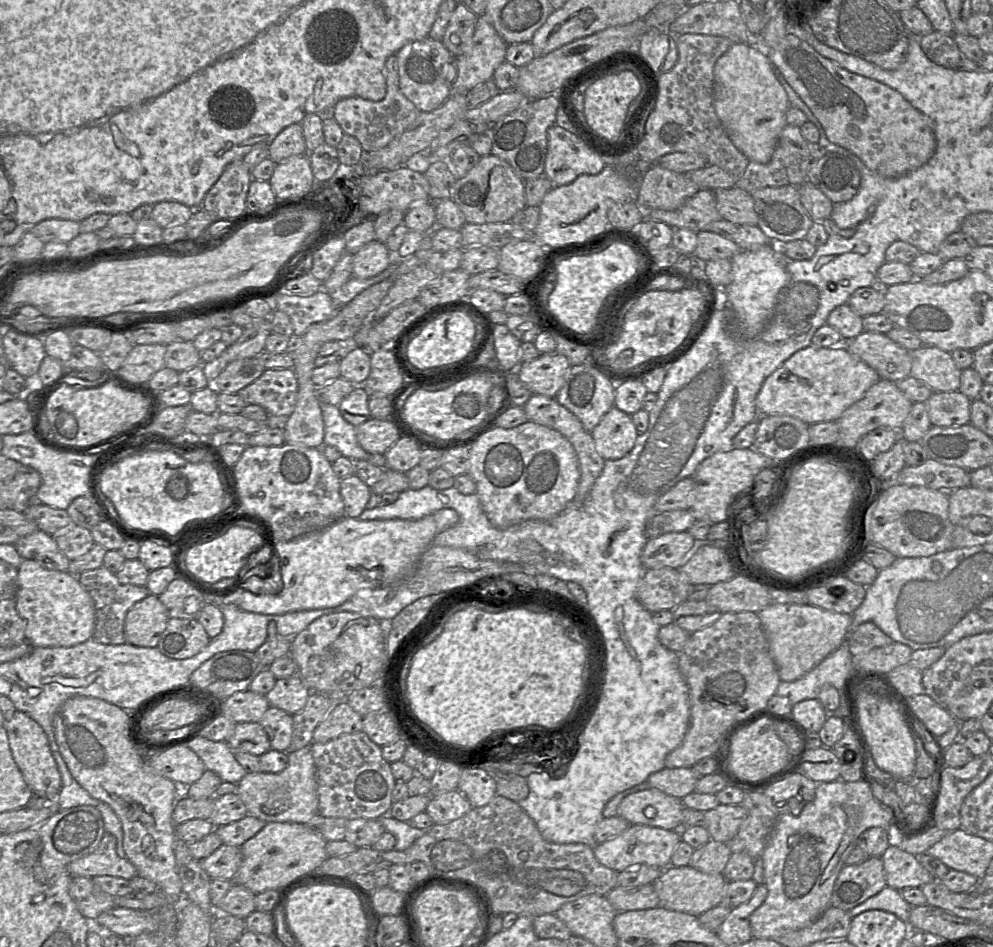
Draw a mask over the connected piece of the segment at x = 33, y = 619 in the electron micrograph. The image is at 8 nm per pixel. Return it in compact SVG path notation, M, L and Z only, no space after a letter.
M23 560L18 570L17 612L25 622L26 640L35 647L70 647L87 641L94 633L94 601L78 577L50 570L34 560Z

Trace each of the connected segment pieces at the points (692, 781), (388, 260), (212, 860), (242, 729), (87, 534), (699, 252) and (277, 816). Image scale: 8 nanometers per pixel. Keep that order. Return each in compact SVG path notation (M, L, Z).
M666 768L651 774L646 780L651 788L656 788L670 796L683 799L695 791L700 777L692 768Z
M373 240L353 254L353 277L372 278L392 264L393 255L385 243Z
M223 844L211 855L202 859L201 866L211 879L233 881L241 861L240 847Z
M259 722L237 723L227 743L232 751L242 751L258 756L271 749L268 735Z
M74 521L51 536L70 561L86 554L94 544L90 529L79 526Z
M710 231L697 233L697 246L693 255L705 262L717 259L731 259L742 249L731 239L727 239Z
M310 746L288 753L288 764L280 772L247 772L237 784L237 794L248 815L265 822L307 823L319 813L318 783Z

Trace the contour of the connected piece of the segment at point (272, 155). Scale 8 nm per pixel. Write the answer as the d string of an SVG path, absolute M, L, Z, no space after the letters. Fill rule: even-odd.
M301 123L284 128L269 144L269 158L278 164L294 155L306 153L305 139Z

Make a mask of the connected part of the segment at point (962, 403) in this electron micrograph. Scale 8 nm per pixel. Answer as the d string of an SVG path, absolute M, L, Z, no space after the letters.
M957 390L933 392L925 404L933 426L958 427L970 423L971 402Z

